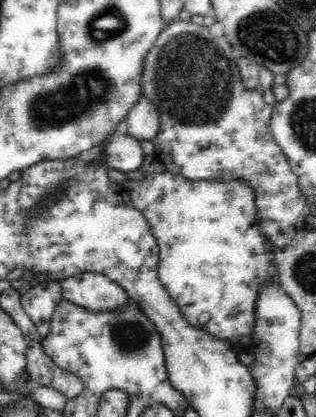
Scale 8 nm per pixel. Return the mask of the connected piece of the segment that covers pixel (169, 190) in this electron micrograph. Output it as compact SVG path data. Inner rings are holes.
M145 156L142 166L138 170L128 172L128 178L125 180L124 189L128 191L128 197L132 201L132 205L137 207L139 211L145 214L145 218L149 223L151 232L157 238L159 247L159 264L157 273L161 284L166 289L170 297L174 299L176 305L179 306L183 317L191 324L192 327L198 328L215 336L216 338L233 343L242 343L245 345L252 343L252 334L254 328L254 310L256 310L256 299L258 299L261 287L269 281L277 280L278 282L278 267L276 255L271 252L271 243L261 231L257 224L256 212L256 195L252 185L248 185L248 181L244 177L236 177L225 181L210 181L210 180L190 180L184 178L181 174L172 174L161 160L156 156Z

